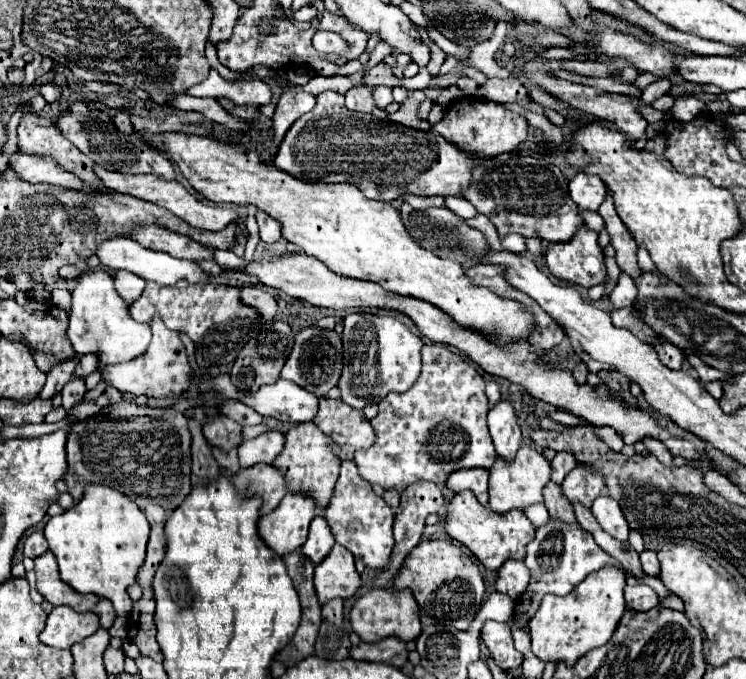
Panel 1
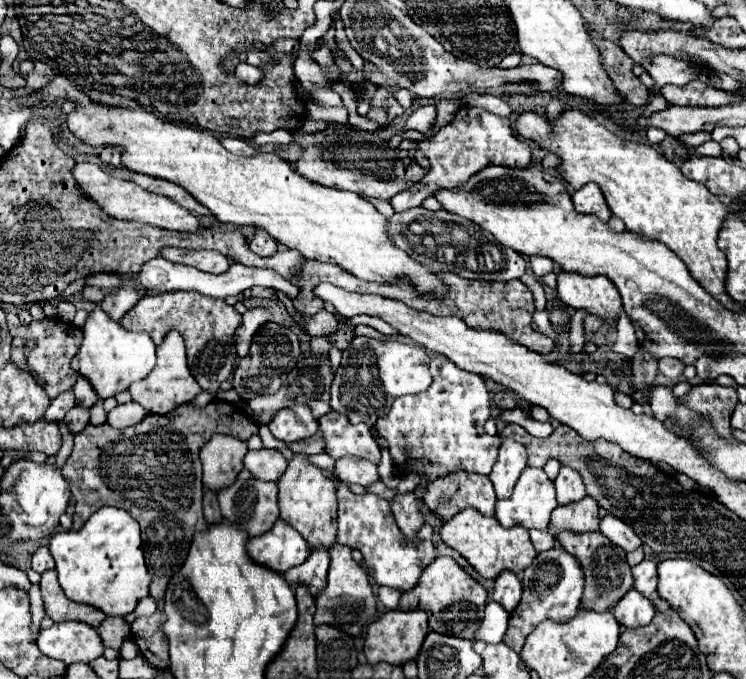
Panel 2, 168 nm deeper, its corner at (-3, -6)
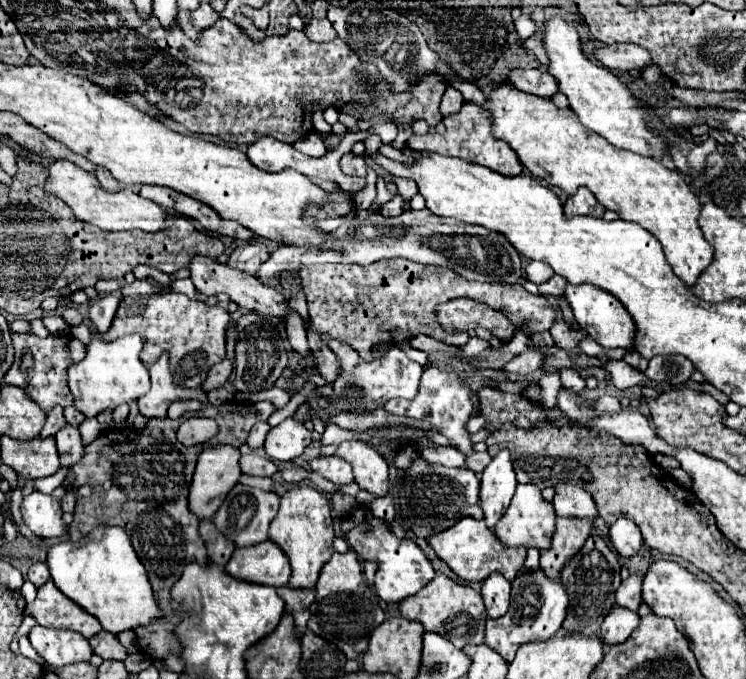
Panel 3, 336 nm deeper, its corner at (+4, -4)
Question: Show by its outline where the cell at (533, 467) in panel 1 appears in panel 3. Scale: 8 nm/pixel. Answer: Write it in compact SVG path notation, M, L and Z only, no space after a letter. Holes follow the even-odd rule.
M517 484L517 490L513 494L509 508L505 510L505 516L501 518L501 522L495 524L495 534L505 546L525 546L525 548L535 546L543 550L551 542L553 522L555 522L553 504L541 496L541 490L535 484Z

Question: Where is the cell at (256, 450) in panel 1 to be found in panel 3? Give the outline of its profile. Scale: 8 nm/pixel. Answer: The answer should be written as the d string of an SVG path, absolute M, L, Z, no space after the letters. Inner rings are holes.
M249 454L249 456L241 456L241 472L245 474L253 474L253 476L273 476L277 472L277 464L269 458L257 456L257 454Z

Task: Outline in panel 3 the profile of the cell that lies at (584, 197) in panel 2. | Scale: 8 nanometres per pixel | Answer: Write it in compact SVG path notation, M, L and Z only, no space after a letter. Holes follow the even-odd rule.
M579 188L577 194L569 196L567 202L565 202L565 216L567 218L573 218L573 216L603 218L603 214L605 214L605 208L597 202L597 198L587 188Z

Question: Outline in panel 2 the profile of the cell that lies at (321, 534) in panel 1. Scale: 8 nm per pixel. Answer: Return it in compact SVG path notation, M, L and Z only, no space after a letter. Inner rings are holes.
M318 548L308 556L308 560L304 564L288 570L284 574L284 580L288 580L288 584L292 588L296 588L300 584L308 586L312 596L318 596L324 590L328 566L330 566L330 554L322 548Z

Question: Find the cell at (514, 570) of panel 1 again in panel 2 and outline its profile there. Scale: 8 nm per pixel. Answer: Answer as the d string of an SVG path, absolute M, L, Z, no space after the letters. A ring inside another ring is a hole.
M506 570L494 582L492 600L496 600L498 604L502 604L502 608L506 612L514 612L516 604L520 602L520 592L522 592L520 578L516 574L512 574L512 572Z

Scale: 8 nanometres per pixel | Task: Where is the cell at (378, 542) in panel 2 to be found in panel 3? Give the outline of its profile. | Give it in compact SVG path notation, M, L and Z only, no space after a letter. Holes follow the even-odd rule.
M357 506L345 518L341 518L341 532L345 534L347 544L359 558L373 560L377 564L375 588L385 602L399 602L407 596L417 594L435 576L435 570L423 550L409 538L397 538L389 530L387 522L375 518L367 506Z

